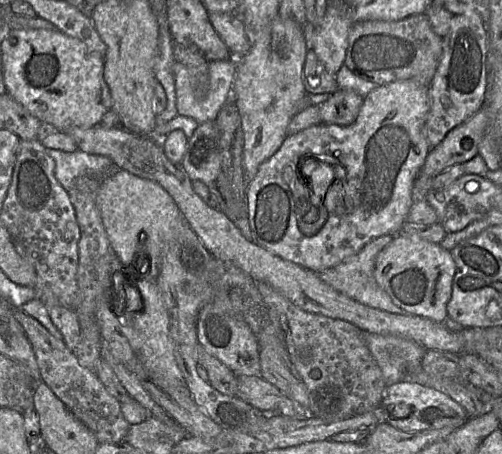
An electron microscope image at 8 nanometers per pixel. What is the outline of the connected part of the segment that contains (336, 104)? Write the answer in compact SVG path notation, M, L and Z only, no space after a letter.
M338 88L319 105L320 123L351 125L358 117L363 97L353 90Z

